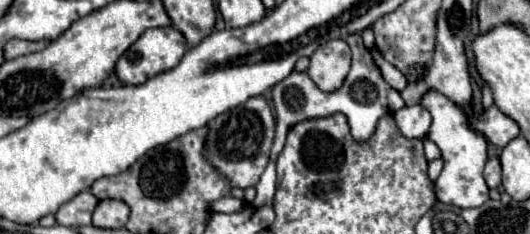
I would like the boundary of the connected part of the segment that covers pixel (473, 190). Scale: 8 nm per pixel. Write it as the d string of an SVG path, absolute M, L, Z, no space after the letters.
M429 90L421 104L431 112L433 122L427 138L435 142L441 150L443 170L435 182L435 194L443 204L451 204L457 208L477 208L489 200L489 188L483 180L483 166L487 162L487 142L485 138L469 128L467 116L441 92Z

